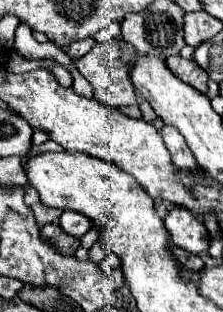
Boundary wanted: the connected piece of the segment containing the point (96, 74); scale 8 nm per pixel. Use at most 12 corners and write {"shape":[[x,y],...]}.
{"shape":[[118,43],[72,61],[108,107],[138,105]]}

